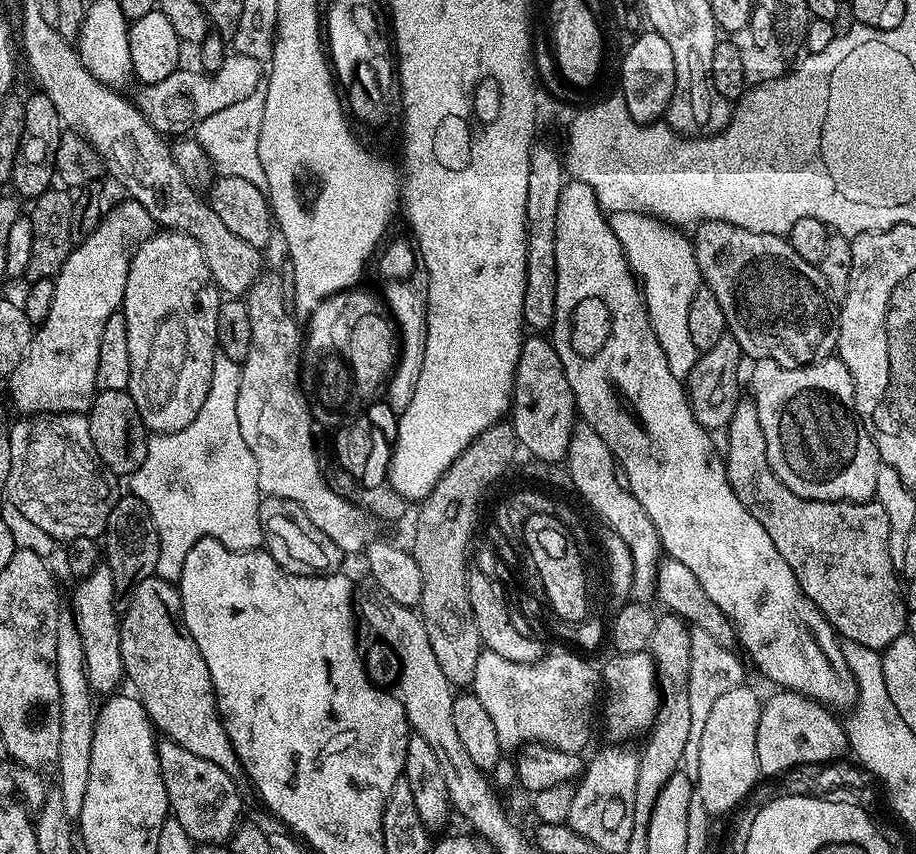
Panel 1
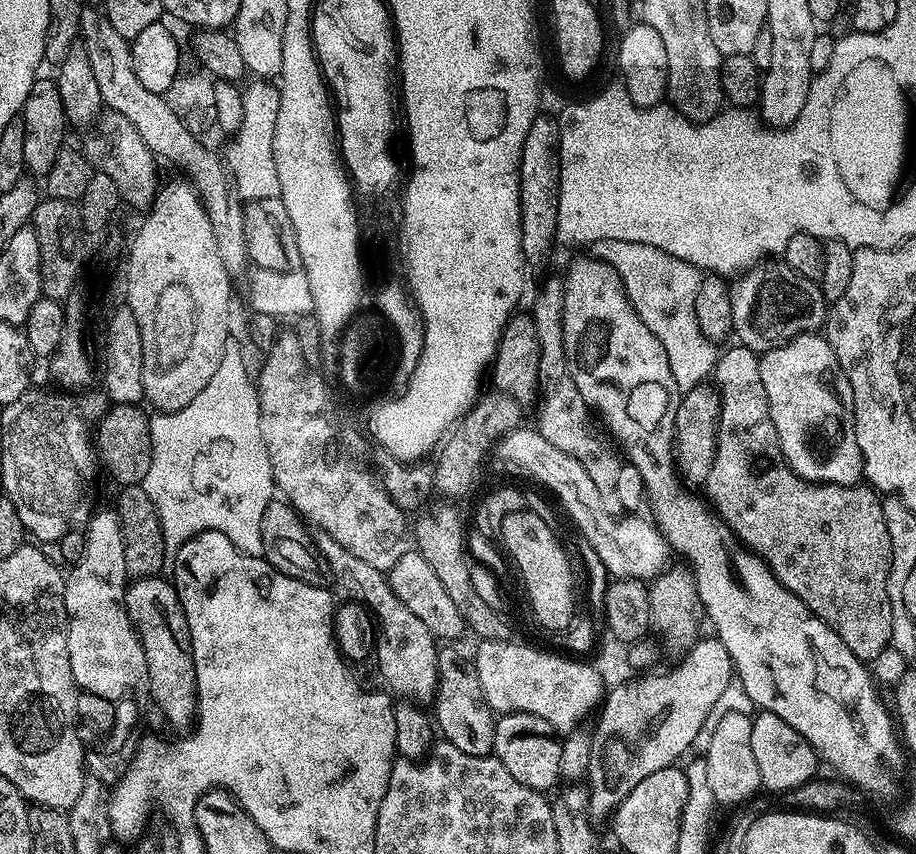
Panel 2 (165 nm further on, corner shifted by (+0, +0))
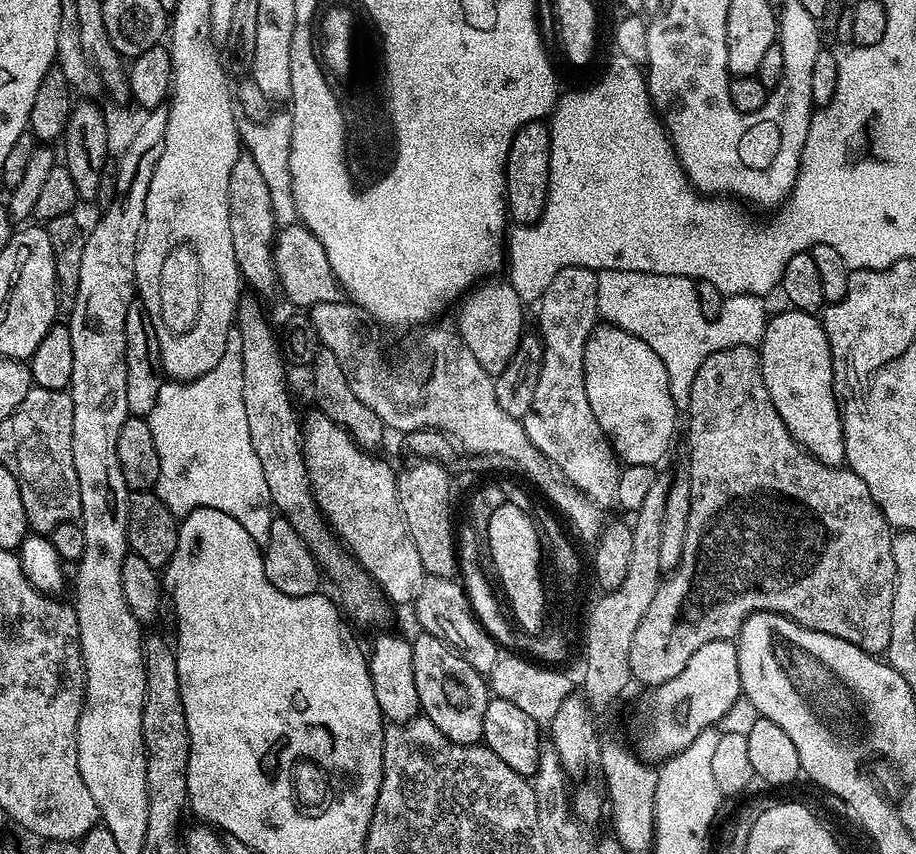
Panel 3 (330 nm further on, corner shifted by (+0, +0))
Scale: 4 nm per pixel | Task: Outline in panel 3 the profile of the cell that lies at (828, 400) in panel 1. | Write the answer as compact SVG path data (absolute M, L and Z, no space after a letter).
M799 310L787 311L769 319L764 327L764 337L758 345L760 373L766 382L766 390L770 390L770 402L774 402L774 410L778 410L790 434L815 460L833 466L843 465L844 423L840 417L840 400L836 395L836 386L832 383L832 355L826 330L819 315Z

